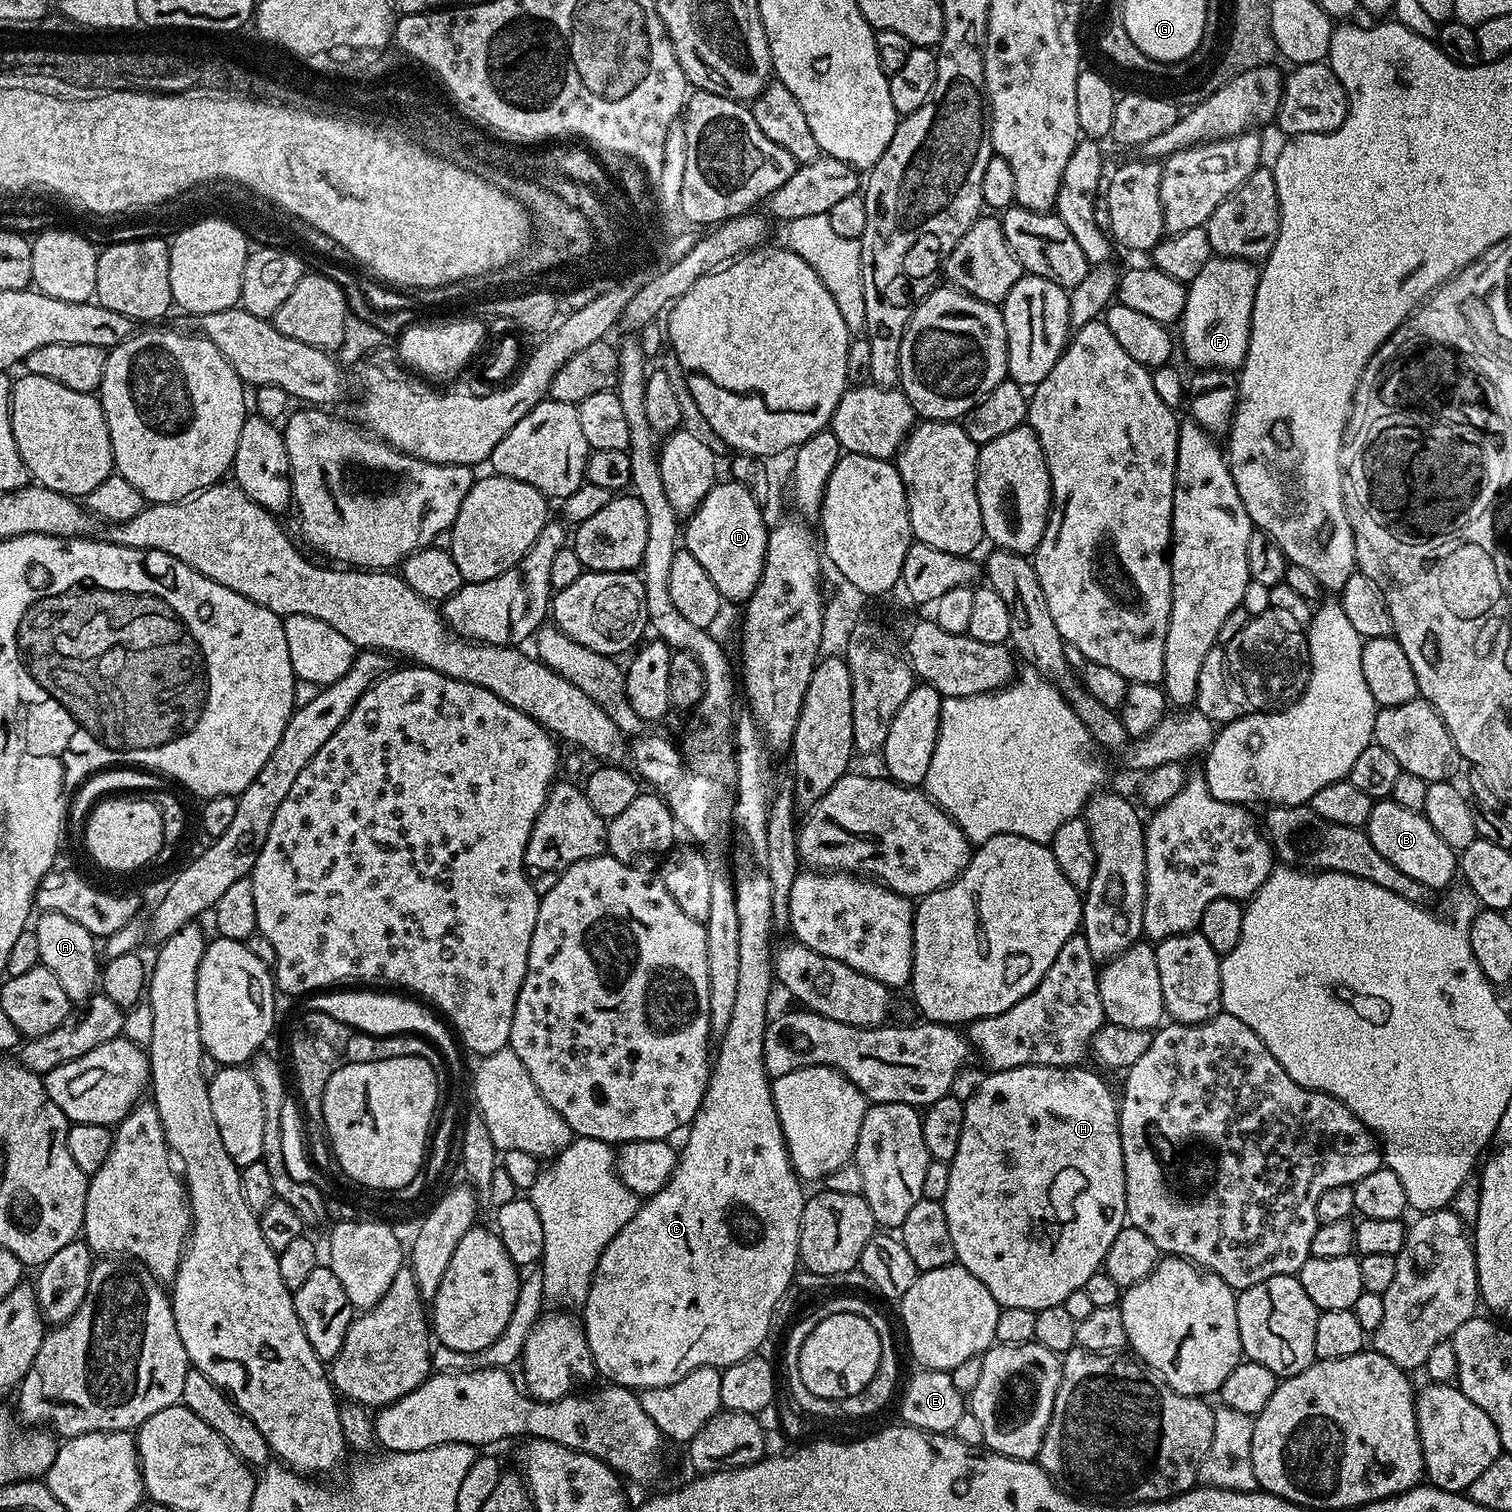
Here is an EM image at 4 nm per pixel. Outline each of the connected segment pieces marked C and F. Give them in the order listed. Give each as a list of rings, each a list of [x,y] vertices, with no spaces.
[[[744,956],[744,964],[738,964],[738,994],[734,998],[734,1014],[730,1014],[730,1022],[719,1037],[720,1049],[717,1052],[715,1049],[714,1052],[708,1089],[704,1091],[700,1109],[688,1125],[686,1146],[679,1149],[676,1168],[664,1185],[637,1207],[634,1216],[606,1246],[587,1285],[588,1297],[584,1300],[584,1316],[582,1315],[586,1342],[589,1343],[590,1353],[593,1354],[597,1373],[601,1377],[604,1375],[605,1381],[619,1384],[621,1388],[661,1388],[678,1382],[678,1378],[686,1378],[686,1374],[699,1368],[723,1370],[734,1362],[742,1362],[748,1356],[757,1355],[772,1328],[772,1316],[777,1315],[778,1302],[784,1299],[791,1289],[788,1287],[794,1284],[794,1277],[798,1272],[800,1223],[804,1213],[806,1191],[804,1192],[805,1185],[792,1167],[792,1159],[788,1157],[788,1144],[784,1140],[784,1131],[780,1128],[780,1119],[772,1101],[768,1070],[764,1067],[764,1032],[770,1019],[768,995],[774,991],[774,984],[768,980],[768,972],[764,972],[768,965],[764,964],[764,956]]]
[[[1213,255],[1211,260],[1206,262],[1206,266],[1202,266],[1202,270],[1198,270],[1198,274],[1187,285],[1188,297],[1186,298],[1186,306],[1182,317],[1182,325],[1180,336],[1184,339],[1184,356],[1196,368],[1233,368],[1239,370],[1244,367],[1244,359],[1248,357],[1248,343],[1250,342],[1250,334],[1252,333],[1252,311],[1254,310],[1254,298],[1256,297],[1256,287],[1260,281],[1260,273],[1257,265],[1249,260],[1238,260],[1229,256]]]

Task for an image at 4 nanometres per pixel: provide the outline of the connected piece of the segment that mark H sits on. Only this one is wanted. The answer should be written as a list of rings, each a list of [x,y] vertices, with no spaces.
[[[1027,1064],[1021,1068],[1011,1068],[1010,1070],[1002,1070],[1001,1072],[989,1071],[988,1077],[981,1082],[976,1088],[976,1093],[972,1097],[967,1097],[964,1106],[964,1117],[962,1118],[962,1138],[958,1138],[958,1150],[954,1154],[954,1158],[948,1165],[950,1170],[950,1183],[946,1190],[946,1198],[943,1200],[944,1213],[946,1214],[946,1226],[950,1226],[950,1239],[954,1242],[954,1250],[956,1251],[956,1260],[966,1270],[970,1270],[970,1274],[974,1274],[974,1278],[978,1278],[978,1282],[982,1282],[982,1286],[986,1286],[986,1290],[990,1290],[990,1294],[994,1294],[994,1298],[1000,1303],[1001,1308],[1013,1308],[1014,1306],[1022,1306],[1031,1312],[1041,1312],[1046,1310],[1046,1306],[1058,1306],[1064,1304],[1066,1298],[1084,1286],[1086,1278],[1090,1278],[1090,1274],[1101,1271],[1106,1254],[1110,1250],[1110,1242],[1114,1242],[1114,1238],[1118,1238],[1118,1234],[1126,1227],[1126,1174],[1124,1173],[1124,1155],[1122,1154],[1122,1142],[1120,1141],[1120,1117],[1118,1115],[1117,1097],[1112,1097],[1112,1092],[1095,1076],[1092,1072],[1087,1072],[1084,1066],[1073,1066],[1070,1068],[1051,1068],[1045,1064]]]

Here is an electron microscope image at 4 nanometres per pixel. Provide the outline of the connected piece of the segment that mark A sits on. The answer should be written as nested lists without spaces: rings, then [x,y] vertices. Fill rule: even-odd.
[[[41,911],[39,915],[34,920],[34,931],[38,940],[40,964],[48,968],[50,974],[54,974],[54,978],[58,978],[58,983],[62,986],[62,990],[66,990],[69,1000],[87,1001],[98,984],[97,937],[91,936],[86,926],[78,926],[74,918],[66,918],[66,914]]]

